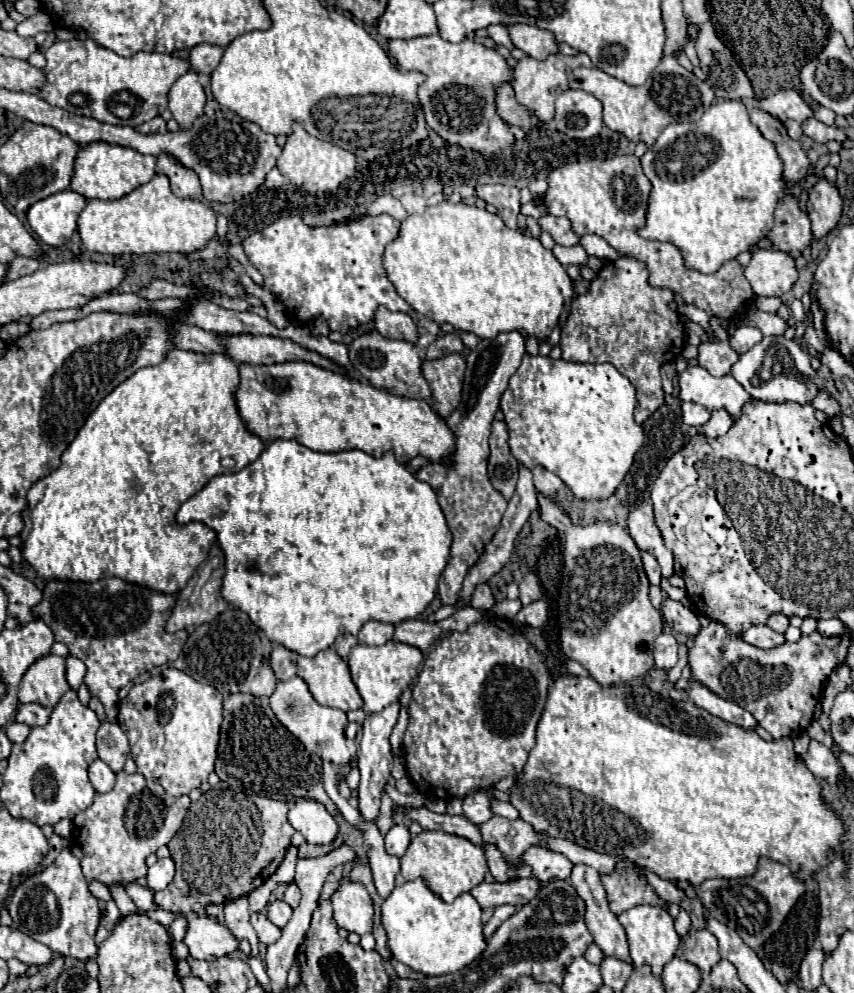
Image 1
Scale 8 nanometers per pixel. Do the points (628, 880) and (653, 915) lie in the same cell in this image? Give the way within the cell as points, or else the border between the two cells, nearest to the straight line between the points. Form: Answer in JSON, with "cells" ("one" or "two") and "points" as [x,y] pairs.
{"cells":"two","points":[[617,915],[620,915],[622,912],[625,912],[630,908],[634,908],[634,906],[641,906],[644,904],[662,906],[663,908],[667,909]]}

